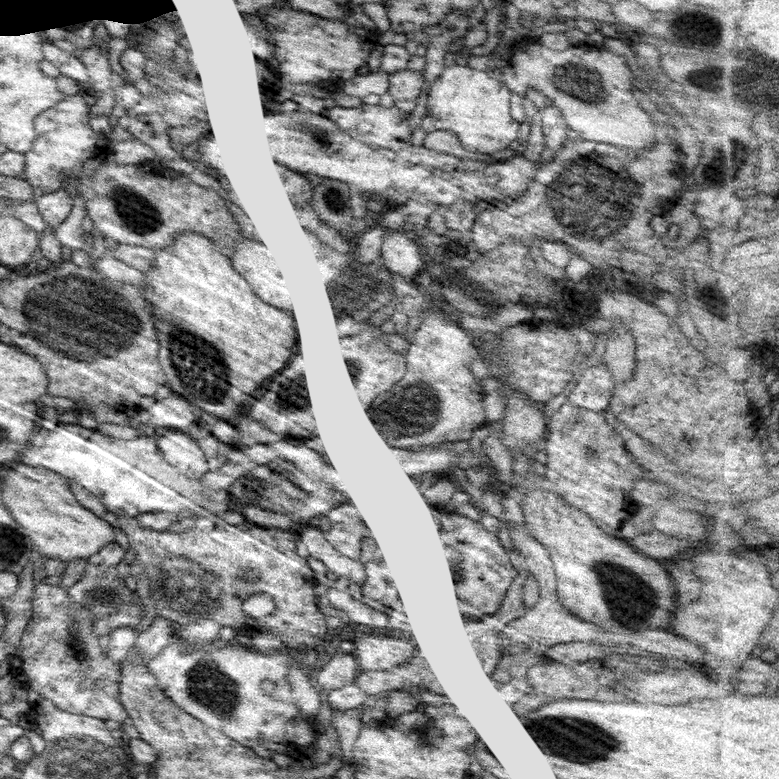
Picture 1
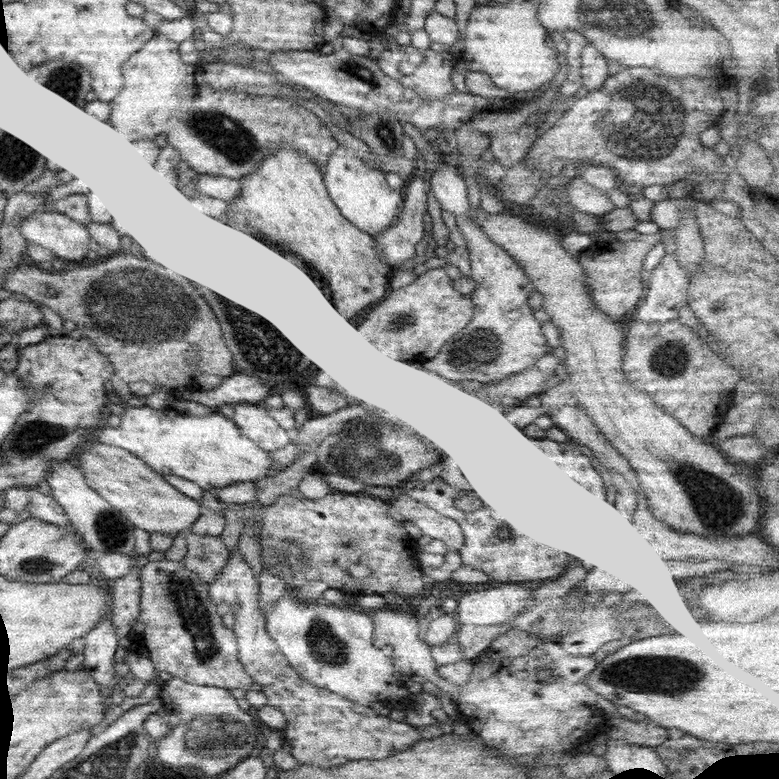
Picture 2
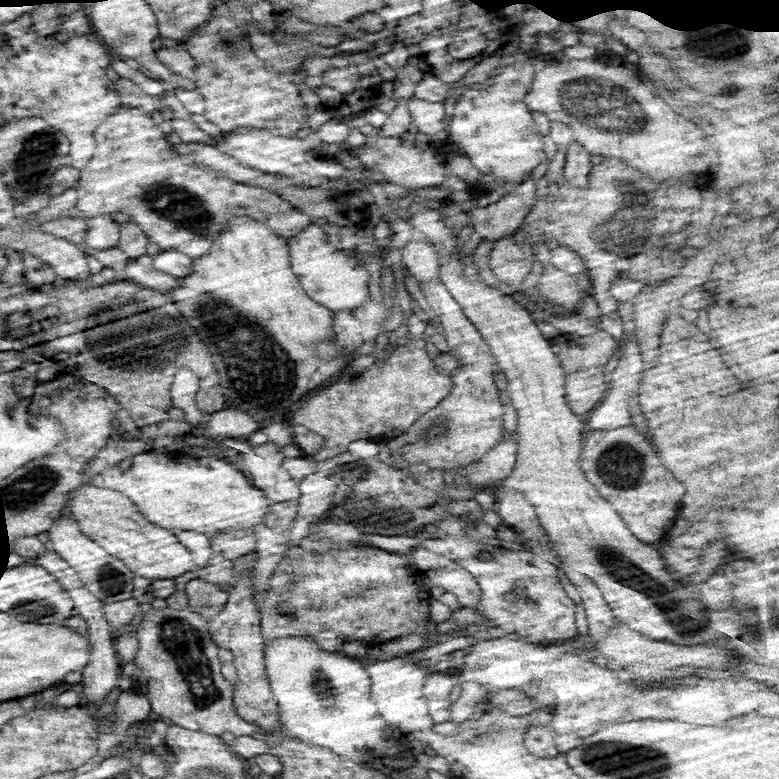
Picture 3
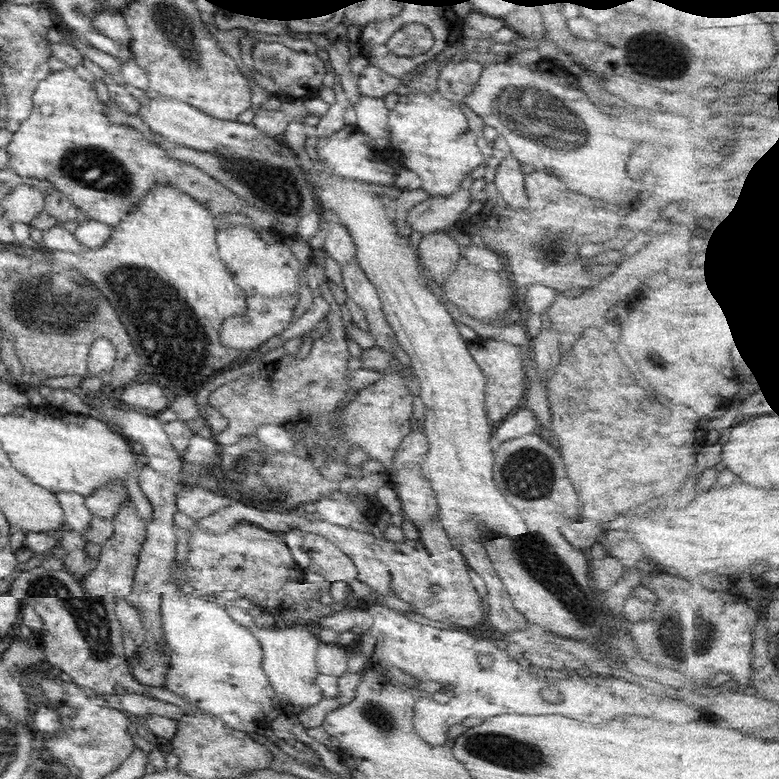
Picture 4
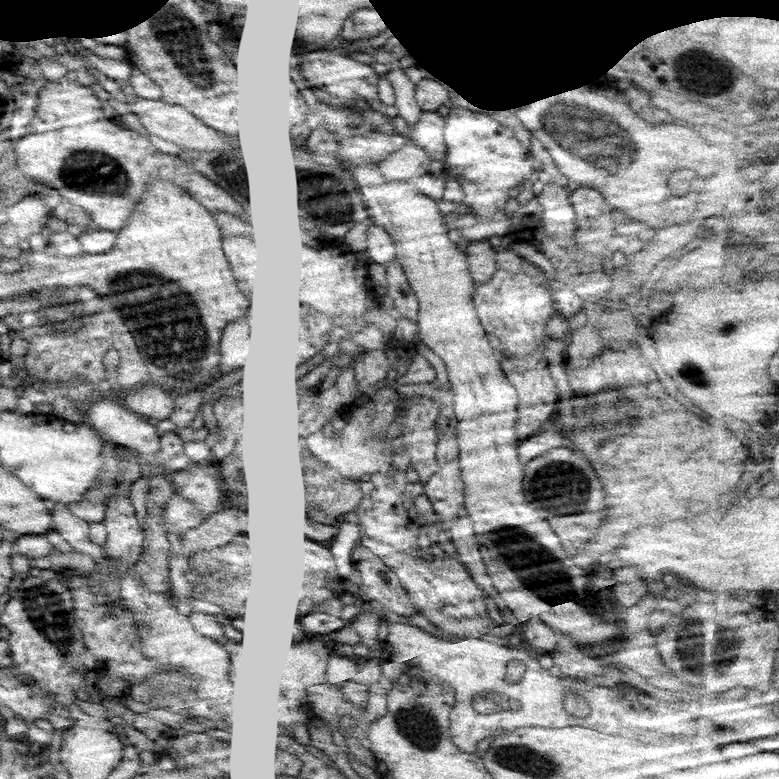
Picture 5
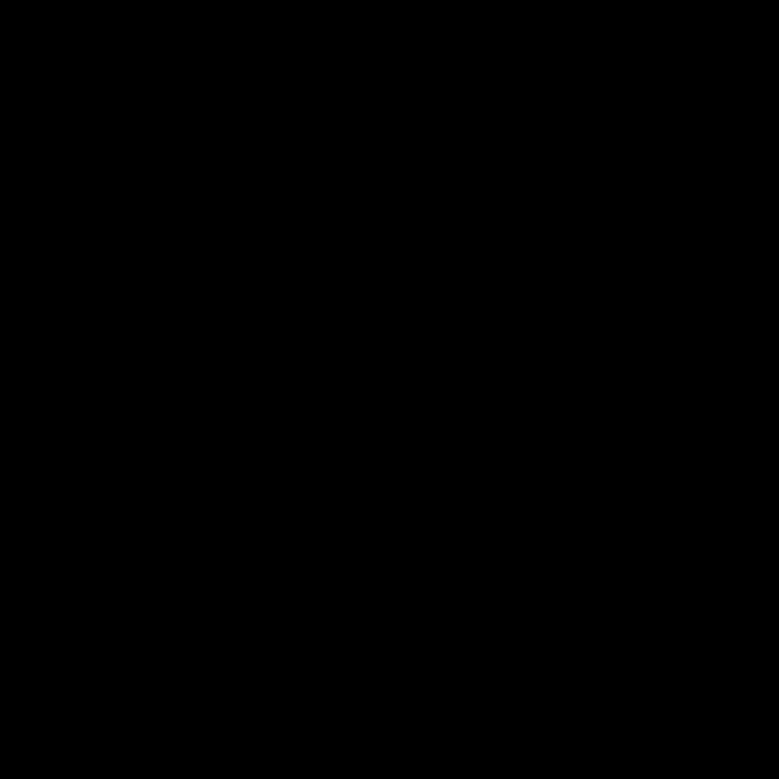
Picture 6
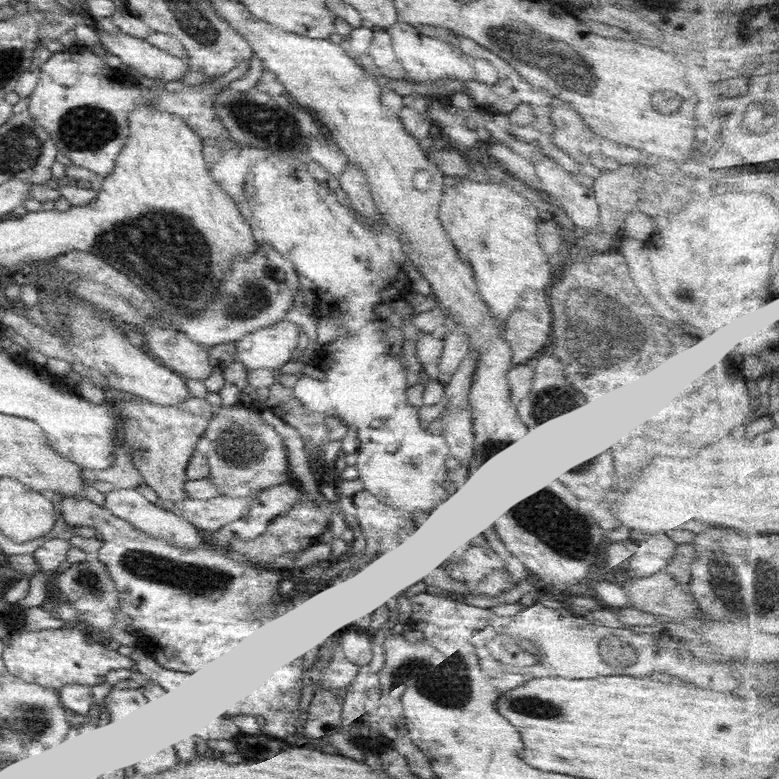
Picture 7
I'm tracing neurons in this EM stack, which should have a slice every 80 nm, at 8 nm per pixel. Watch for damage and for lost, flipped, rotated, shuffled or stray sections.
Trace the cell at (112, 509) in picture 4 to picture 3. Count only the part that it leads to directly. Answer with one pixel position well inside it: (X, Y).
(231, 546)

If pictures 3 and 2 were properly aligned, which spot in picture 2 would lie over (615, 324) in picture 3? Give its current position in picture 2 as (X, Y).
(649, 225)

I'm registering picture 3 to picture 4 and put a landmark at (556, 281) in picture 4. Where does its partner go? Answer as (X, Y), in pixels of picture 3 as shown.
(632, 271)

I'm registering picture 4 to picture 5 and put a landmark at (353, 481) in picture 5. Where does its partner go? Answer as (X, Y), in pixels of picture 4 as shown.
(310, 470)

